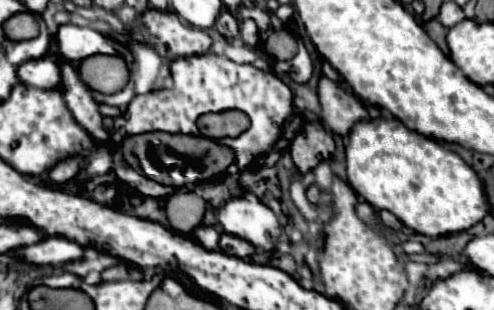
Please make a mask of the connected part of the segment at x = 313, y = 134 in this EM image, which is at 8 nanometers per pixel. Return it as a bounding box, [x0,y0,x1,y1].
[291,122,335,174]

